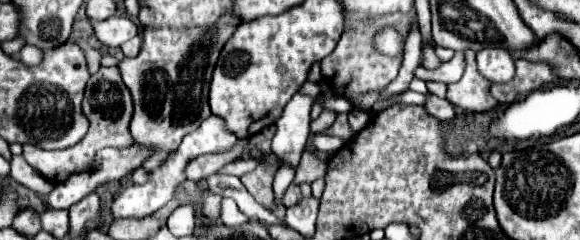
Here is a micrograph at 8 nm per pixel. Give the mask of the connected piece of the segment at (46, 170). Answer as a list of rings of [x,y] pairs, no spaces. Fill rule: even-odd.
[[[100,68],[96,74],[90,76],[82,100],[82,112],[90,120],[90,130],[88,134],[70,148],[64,150],[54,150],[54,152],[44,152],[34,144],[24,144],[24,158],[26,162],[38,170],[46,180],[50,182],[64,182],[70,174],[78,174],[80,170],[90,170],[96,160],[96,152],[102,148],[126,148],[134,140],[130,136],[130,120],[132,120],[132,98],[126,88],[126,84],[120,78],[118,68]]]

